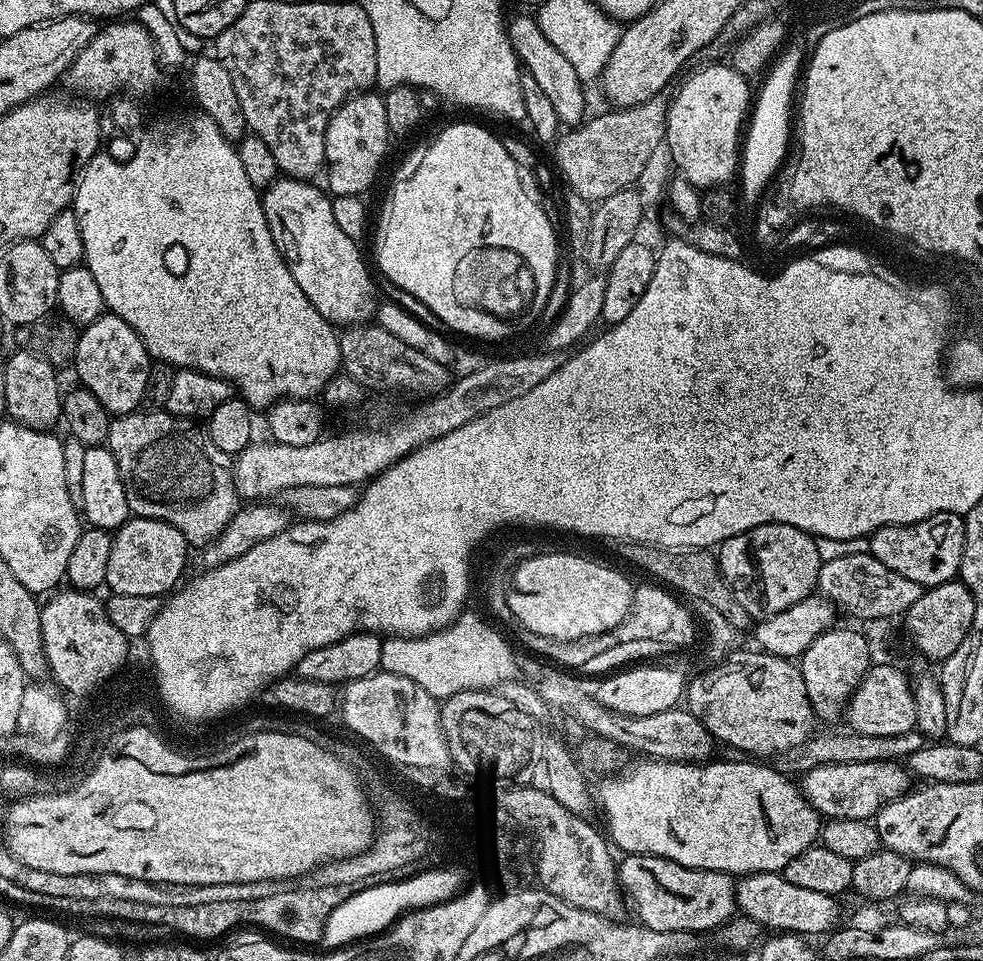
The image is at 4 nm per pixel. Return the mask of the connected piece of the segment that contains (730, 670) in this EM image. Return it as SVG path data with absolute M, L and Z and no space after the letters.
M737 650L723 662L703 669L702 673L689 679L685 689L686 708L704 725L715 741L726 743L745 755L756 758L787 755L809 739L816 726L816 715L806 694L799 665L787 657L770 655L763 650L744 652Z

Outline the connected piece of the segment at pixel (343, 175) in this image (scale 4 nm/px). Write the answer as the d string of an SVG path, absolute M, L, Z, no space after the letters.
M379 91L357 92L345 104L335 108L326 126L324 139L327 191L332 196L364 196L384 164L388 140L390 133L386 122L386 106Z

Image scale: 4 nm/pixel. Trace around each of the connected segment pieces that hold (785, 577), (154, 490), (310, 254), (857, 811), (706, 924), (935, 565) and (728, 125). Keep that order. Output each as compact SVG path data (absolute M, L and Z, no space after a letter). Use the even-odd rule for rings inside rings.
M763 524L750 533L724 541L723 544L719 545L718 559L720 561L720 573L723 574L724 581L732 587L733 592L742 593L742 600L745 605L753 606L752 604L756 604L760 600L761 613L764 616L778 614L782 610L794 606L794 602L802 602L808 596L813 595L817 591L816 583L822 563L813 536L809 532L803 532L794 526L786 526L785 524ZM748 563L756 564L756 577L753 578L752 584L754 587L760 588L760 592L756 588L748 588L743 596L744 564Z
M167 410L144 411L115 417L106 441L106 447L114 454L114 462L118 462L118 474L126 490L129 513L174 526L174 530L181 532L190 546L203 546L216 540L242 504L232 481L232 460L225 452L218 450L214 442L210 442L207 431L199 423L184 420Z
M278 178L270 187L263 189L262 203L274 246L278 246L278 250L284 253L284 260L294 274L294 282L302 286L302 294L310 298L314 310L318 310L322 318L329 320L333 326L369 323L376 315L378 299L376 300L376 288L372 285L372 276L368 273L368 264L360 257L361 245L346 238L345 232L338 227L338 222L334 222L332 196L323 187L315 188L314 185L307 180Z
M842 762L823 764L803 773L798 783L804 796L821 817L834 820L872 820L880 808L894 798L904 795L913 787L914 780L903 763L886 762Z
M628 854L623 859L618 864L619 885L631 907L636 907L635 919L650 930L701 934L733 919L737 911L736 884L729 873L678 866L678 862L661 856Z
M943 512L922 522L882 526L867 537L867 541L868 551L874 558L878 558L878 562L883 562L885 566L890 566L890 570L918 582L927 590L959 577L966 546L964 517Z
M708 62L700 67L704 68L697 72L689 71L679 81L680 89L668 101L665 141L667 150L669 148L672 151L672 156L680 167L677 168L679 175L686 177L695 188L707 190L727 185L728 179L737 175L738 161L742 156L742 129L750 112L750 96L748 100L749 81L742 74L738 74L738 70L734 70L731 63Z

